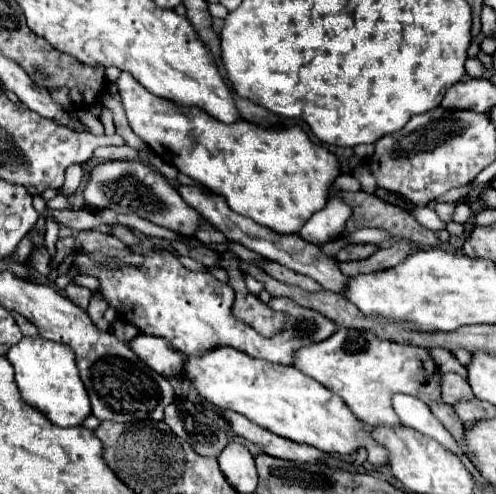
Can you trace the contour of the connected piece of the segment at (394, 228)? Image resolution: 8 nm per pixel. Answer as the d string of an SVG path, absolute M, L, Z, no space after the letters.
M341 191L341 195L343 195L343 199L345 199L349 205L353 205L353 215L351 215L351 219L349 219L347 225L345 225L345 231L347 231L347 233L353 233L353 231L365 229L365 227L375 227L375 229L387 231L391 237L409 239L409 241L413 241L413 243L419 245L419 247L435 247L435 245L439 245L439 243L447 243L449 237L451 237L447 231L437 231L437 233L433 233L433 231L425 229L425 227L415 219L415 215L413 215L409 209L399 207L399 205L391 205L391 203L379 199L377 195L363 193L363 191L359 191L359 193Z

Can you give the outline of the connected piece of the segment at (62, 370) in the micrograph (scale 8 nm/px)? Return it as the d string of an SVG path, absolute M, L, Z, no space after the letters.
M23 337L17 345L13 345L7 353L15 369L15 383L21 393L21 399L49 417L49 421L57 427L77 427L91 415L87 391L79 379L79 371L75 365L75 355L63 343L45 341L41 337L29 339Z

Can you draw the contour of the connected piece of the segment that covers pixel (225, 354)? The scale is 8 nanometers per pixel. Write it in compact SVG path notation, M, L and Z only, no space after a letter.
M219 347L203 357L187 357L181 377L189 379L197 387L199 395L215 407L237 411L285 439L337 455L349 455L365 449L367 461L373 467L385 467L389 461L385 447L381 447L373 439L371 429L361 425L349 407L345 407L345 401L295 367L251 359L237 349Z

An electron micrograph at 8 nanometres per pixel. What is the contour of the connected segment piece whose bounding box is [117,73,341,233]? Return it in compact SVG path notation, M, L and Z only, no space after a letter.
M131 73L119 75L117 89L131 129L135 131L137 137L141 137L141 141L145 141L153 149L157 157L175 165L181 173L195 179L197 183L223 195L235 213L251 217L255 223L265 225L275 233L299 233L305 221L315 211L325 207L329 199L329 187L341 173L341 165L337 157L327 149L311 143L305 131L301 131L299 127L287 131L261 129L259 125L249 121L237 121L225 125L219 123L217 119L211 119L199 107L185 109L173 103L163 103L163 99L151 95L147 89L141 89L141 85L133 79Z

